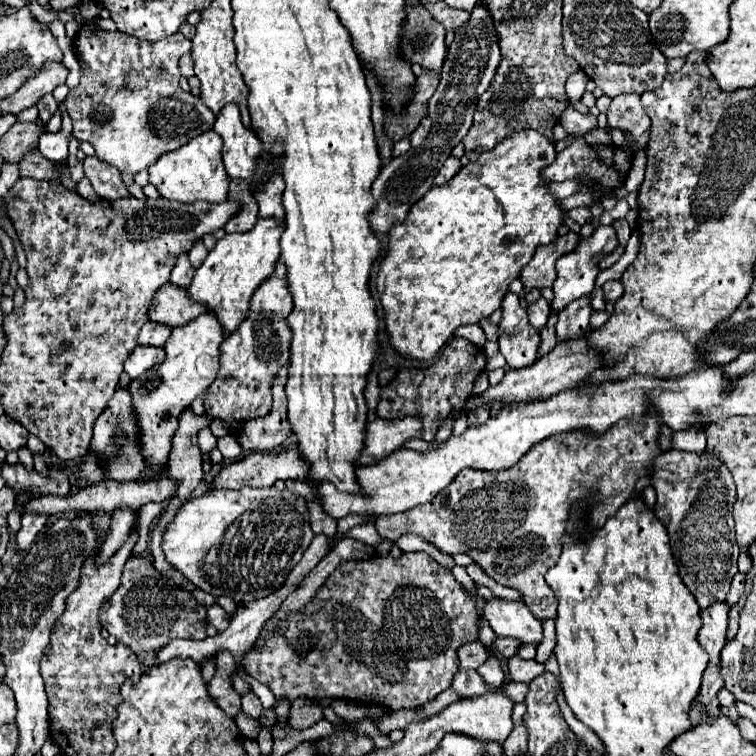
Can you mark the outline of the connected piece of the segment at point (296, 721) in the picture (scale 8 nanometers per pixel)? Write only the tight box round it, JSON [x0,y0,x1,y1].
[288,698,322,730]

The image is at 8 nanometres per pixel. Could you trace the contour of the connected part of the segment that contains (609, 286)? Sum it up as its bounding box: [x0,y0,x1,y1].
[602,280,622,302]

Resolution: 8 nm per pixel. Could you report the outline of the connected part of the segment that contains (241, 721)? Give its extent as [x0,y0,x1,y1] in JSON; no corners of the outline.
[234,712,261,739]

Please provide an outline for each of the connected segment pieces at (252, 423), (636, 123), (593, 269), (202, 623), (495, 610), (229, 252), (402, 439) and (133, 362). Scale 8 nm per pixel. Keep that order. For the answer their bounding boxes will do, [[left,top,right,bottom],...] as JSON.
[[238,366,290,450],[610,94,650,148],[552,225,618,310],[100,556,206,666],[482,598,542,644],[188,218,282,334],[362,416,424,466],[124,346,166,378]]

